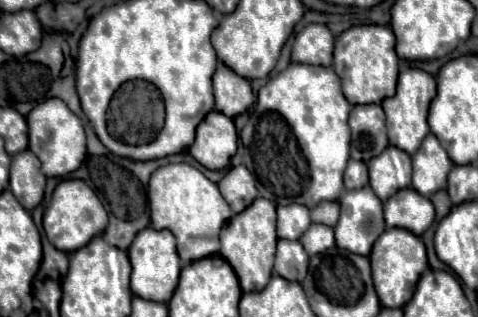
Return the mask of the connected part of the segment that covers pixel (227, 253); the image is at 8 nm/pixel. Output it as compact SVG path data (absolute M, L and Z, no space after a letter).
M263 197L255 199L255 205L251 209L245 209L227 225L223 225L219 239L221 239L221 257L235 269L243 293L261 291L267 281L271 279L273 271L273 257L275 257L275 245L277 245L277 233L275 233L275 205Z

